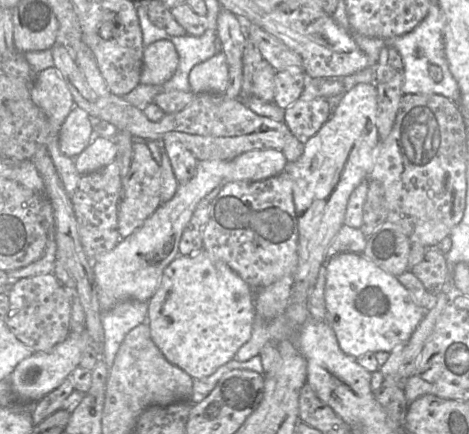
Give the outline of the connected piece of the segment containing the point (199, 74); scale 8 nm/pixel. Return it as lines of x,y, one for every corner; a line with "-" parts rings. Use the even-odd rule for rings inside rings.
223,53
195,65
188,76
194,94
222,94
227,88
229,67

